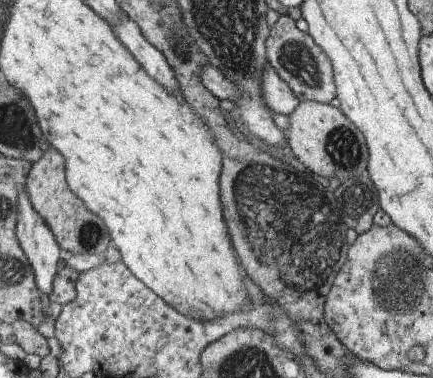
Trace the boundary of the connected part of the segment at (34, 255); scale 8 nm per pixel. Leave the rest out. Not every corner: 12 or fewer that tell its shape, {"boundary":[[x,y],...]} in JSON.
{"boundary":[[19,195],[17,237],[36,283],[49,295],[61,247],[52,228]]}

